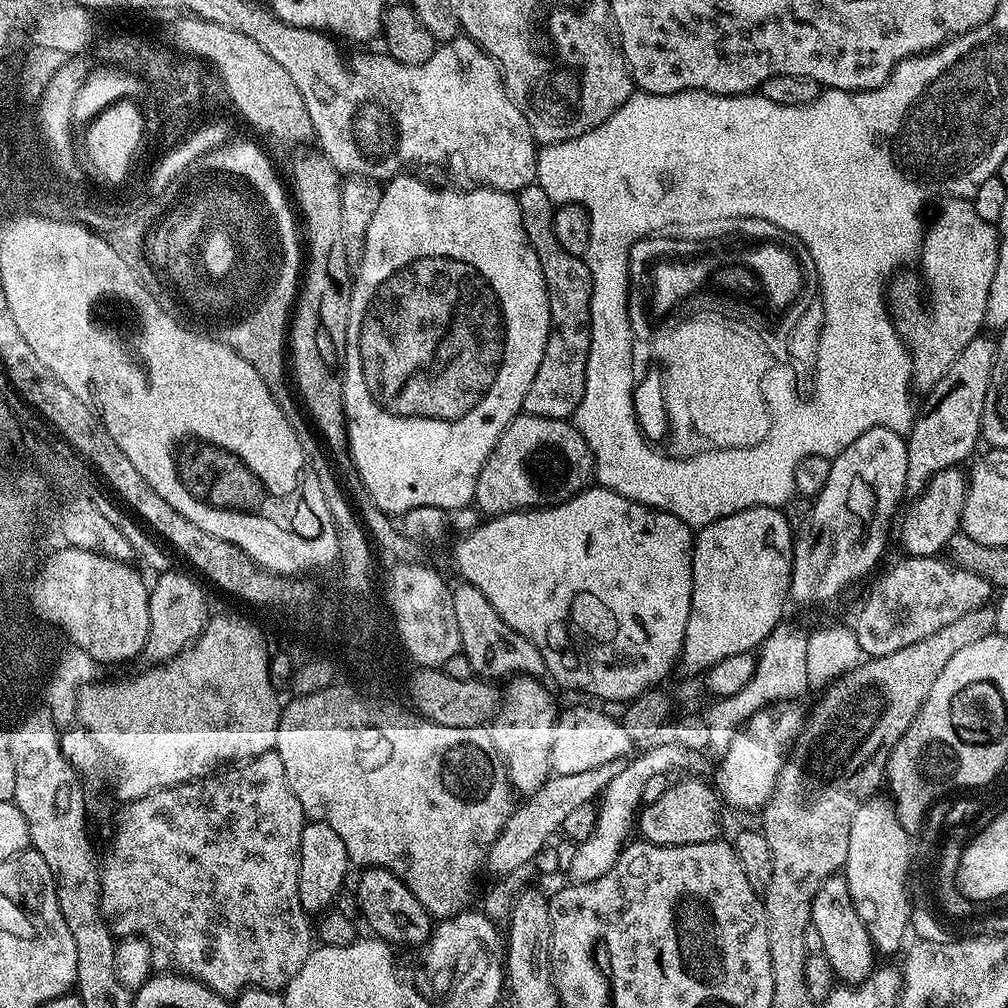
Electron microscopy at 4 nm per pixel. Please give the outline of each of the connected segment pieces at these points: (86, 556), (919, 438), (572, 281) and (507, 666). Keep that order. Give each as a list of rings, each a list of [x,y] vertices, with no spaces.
[[[61,547],[45,558],[32,580],[32,589],[26,592],[31,611],[100,664],[120,664],[139,657],[150,634],[146,580],[144,584],[131,563],[86,549]]]
[[[981,334],[971,340],[966,346],[966,350],[962,350],[962,354],[958,354],[958,358],[954,358],[954,366],[950,366],[950,370],[946,370],[946,374],[932,387],[931,392],[923,397],[924,408],[922,404],[916,419],[912,421],[912,431],[906,436],[908,465],[906,466],[904,491],[909,497],[919,496],[921,490],[930,482],[930,478],[934,478],[934,474],[947,468],[963,465],[963,460],[975,450],[976,443],[981,443],[982,410],[986,402],[986,390],[990,390],[990,378],[996,361],[997,346],[997,341],[993,337],[991,340],[987,335]]]
[[[527,184],[516,196],[516,201],[522,214],[526,238],[542,262],[542,274],[546,278],[550,302],[550,330],[546,350],[542,354],[542,366],[538,366],[538,374],[534,374],[530,390],[526,390],[523,411],[538,418],[568,420],[575,417],[586,390],[586,362],[590,358],[592,337],[592,275],[587,259],[570,254],[558,246],[558,238],[554,234],[557,205],[552,203],[550,194],[546,194],[540,184]]]
[[[460,582],[452,588],[452,596],[461,634],[460,651],[466,658],[470,658],[470,666],[477,677],[497,682],[496,680],[503,681],[514,676],[540,678],[547,673],[548,667],[538,646],[534,646],[532,640],[527,640],[510,626],[506,626],[506,622],[502,622],[498,610],[490,606],[482,590],[478,590],[473,584]]]

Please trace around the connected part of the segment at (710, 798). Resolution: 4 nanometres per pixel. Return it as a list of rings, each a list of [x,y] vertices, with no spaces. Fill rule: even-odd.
[[[682,780],[669,785],[658,799],[647,803],[639,813],[637,829],[647,843],[692,845],[719,839],[724,804],[713,785],[700,780]]]

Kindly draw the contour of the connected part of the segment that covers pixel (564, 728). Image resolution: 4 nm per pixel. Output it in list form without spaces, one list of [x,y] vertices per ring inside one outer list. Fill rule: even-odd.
[[[568,708],[565,712],[563,709],[556,722],[554,746],[550,750],[552,772],[558,776],[589,772],[627,757],[633,748],[630,734],[626,734],[615,715],[607,716],[596,708]]]

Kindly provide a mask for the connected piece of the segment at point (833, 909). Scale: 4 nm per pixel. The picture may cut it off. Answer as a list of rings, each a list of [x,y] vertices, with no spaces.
[[[843,874],[826,878],[812,899],[811,931],[820,939],[819,951],[834,966],[837,981],[845,985],[860,984],[877,967],[878,953],[872,946],[872,939],[866,934],[866,926],[862,926],[862,918],[858,918],[858,910],[854,910],[854,902],[850,898],[848,883]]]

